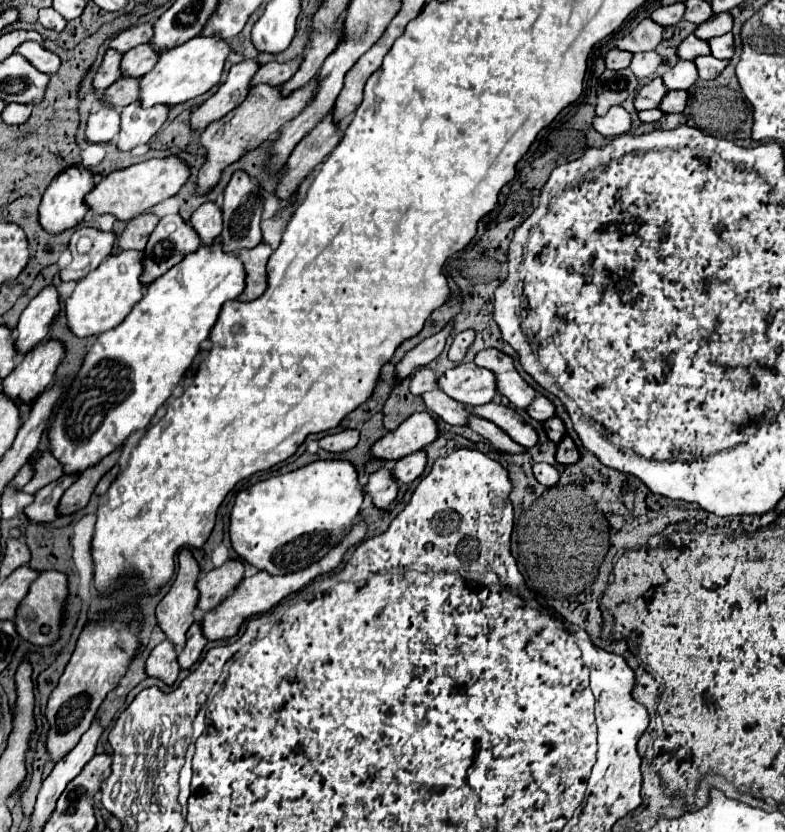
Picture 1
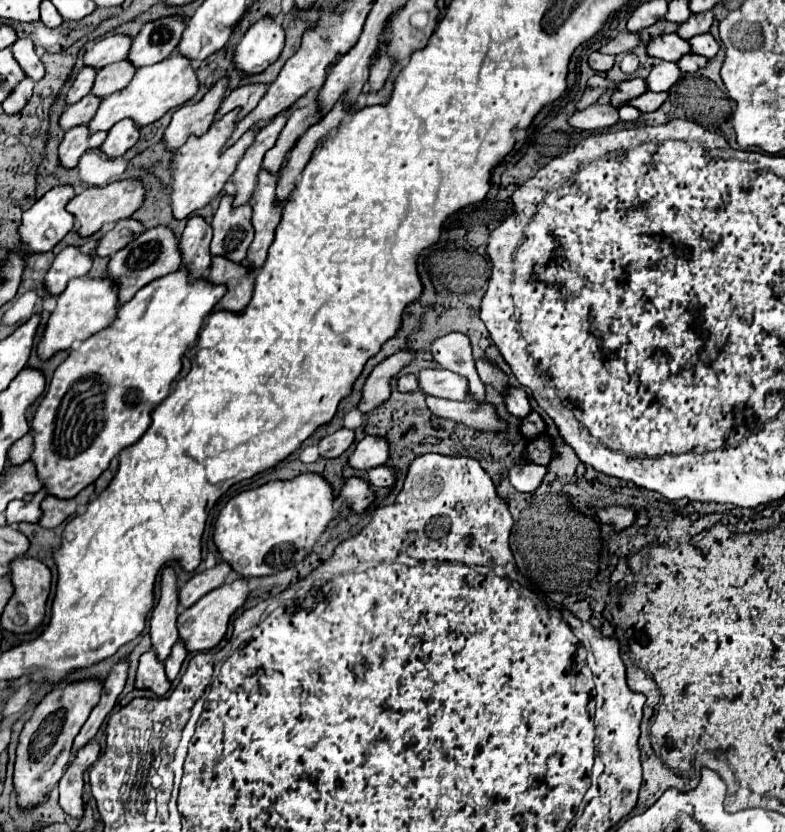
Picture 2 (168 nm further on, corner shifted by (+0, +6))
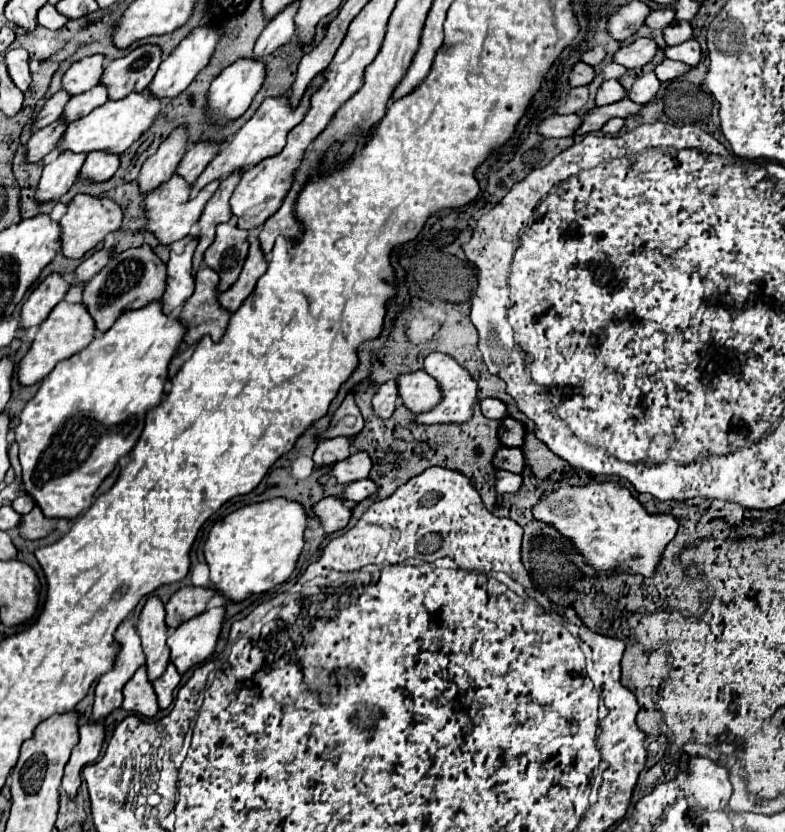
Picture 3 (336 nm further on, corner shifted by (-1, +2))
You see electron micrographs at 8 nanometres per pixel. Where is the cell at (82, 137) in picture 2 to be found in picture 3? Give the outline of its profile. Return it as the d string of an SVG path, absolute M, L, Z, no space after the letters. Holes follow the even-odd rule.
M58 155L50 165L46 165L34 195L36 201L48 203L60 199L74 185L82 159L86 159L86 155Z

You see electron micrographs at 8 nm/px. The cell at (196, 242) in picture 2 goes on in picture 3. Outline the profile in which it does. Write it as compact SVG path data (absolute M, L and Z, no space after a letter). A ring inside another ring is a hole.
M194 239L186 245L184 253L180 255L170 253L170 261L166 265L166 271L168 271L166 291L162 297L162 311L166 315L174 315L194 293L194 279L190 275L192 253L194 253Z

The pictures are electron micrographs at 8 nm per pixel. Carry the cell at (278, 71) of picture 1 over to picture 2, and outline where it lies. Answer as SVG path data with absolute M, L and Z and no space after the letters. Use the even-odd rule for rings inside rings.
M245 83L245 85L233 89L233 91L225 97L225 101L223 101L217 117L229 113L229 111L235 109L235 107L241 107L243 111L239 113L239 119L243 119L243 117L259 103L259 99L265 95L267 87L269 87L267 83Z

